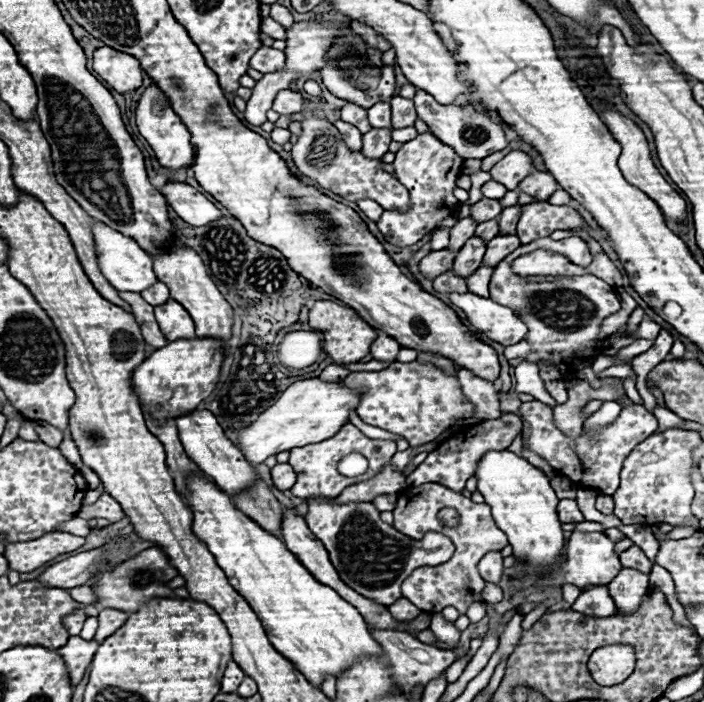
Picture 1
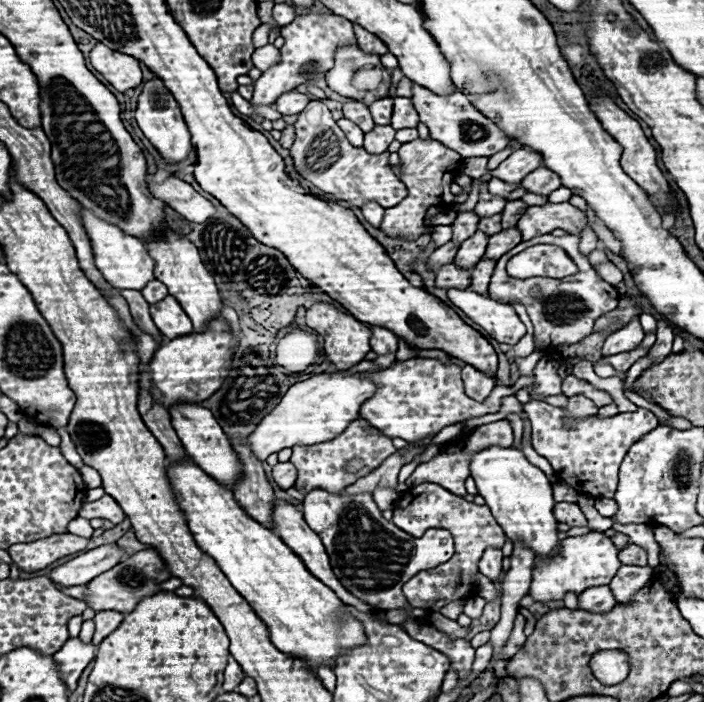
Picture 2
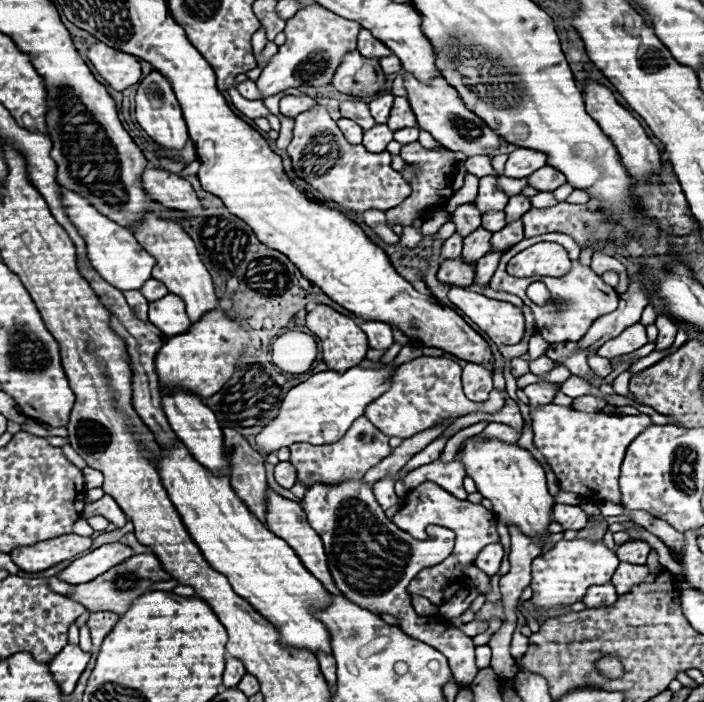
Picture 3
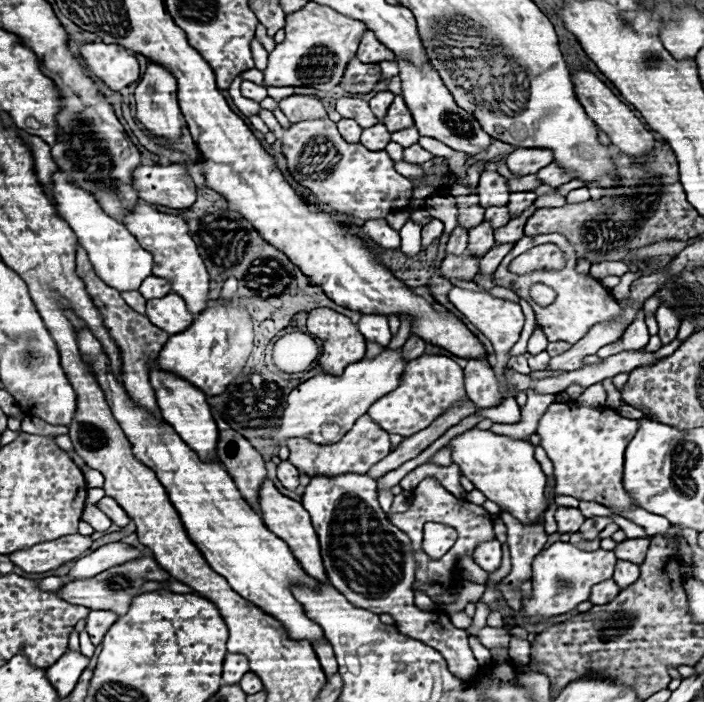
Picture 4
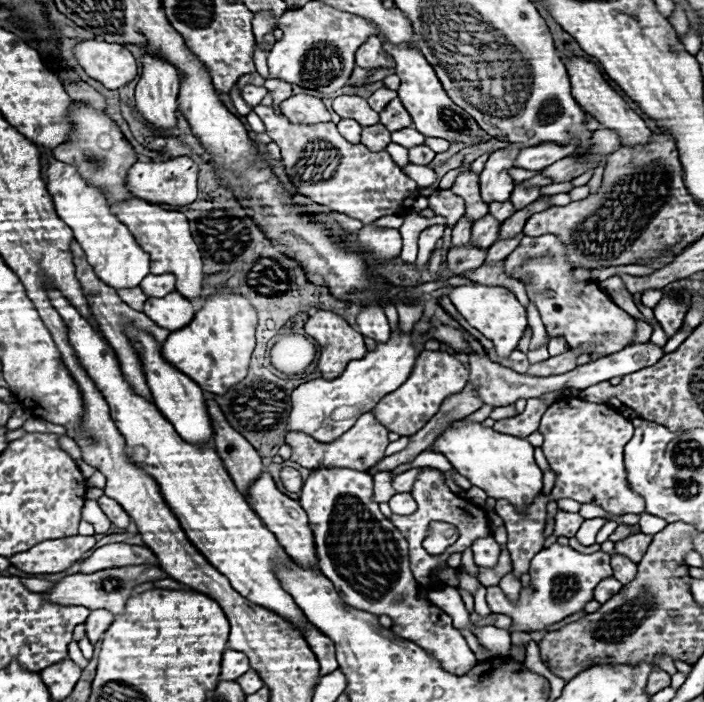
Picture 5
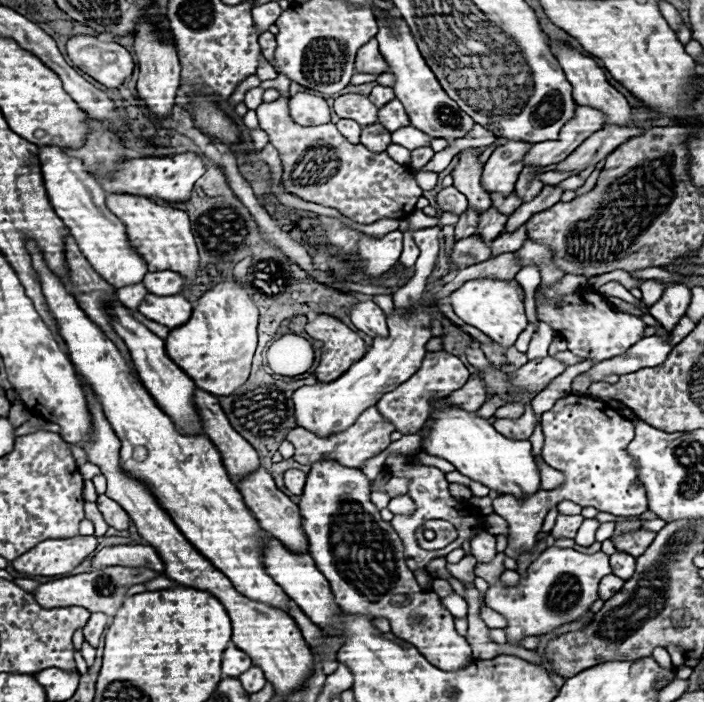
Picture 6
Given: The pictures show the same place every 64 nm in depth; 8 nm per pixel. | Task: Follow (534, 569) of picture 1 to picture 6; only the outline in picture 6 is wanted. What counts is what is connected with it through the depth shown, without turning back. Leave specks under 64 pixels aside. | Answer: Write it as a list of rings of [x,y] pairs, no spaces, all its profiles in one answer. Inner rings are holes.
[[[444,400],[436,402],[436,412],[432,412],[432,418],[426,424],[430,424],[432,430],[426,438],[424,452],[448,460],[460,474],[514,498],[524,498],[540,490],[540,472],[534,464],[528,440],[506,438],[498,434],[488,420],[478,418],[474,412],[456,410],[454,406],[444,408]]]

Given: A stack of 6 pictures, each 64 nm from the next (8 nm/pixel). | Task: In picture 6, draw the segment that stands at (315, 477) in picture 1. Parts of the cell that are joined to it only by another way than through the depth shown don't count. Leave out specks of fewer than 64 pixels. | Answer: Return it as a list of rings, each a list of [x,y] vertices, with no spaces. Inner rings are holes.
[[[372,406],[372,408],[364,410],[364,414],[360,414],[360,418],[348,430],[344,430],[340,434],[334,434],[332,438],[316,438],[314,434],[308,434],[308,430],[294,428],[286,436],[286,440],[294,444],[294,448],[296,448],[294,460],[300,462],[300,464],[312,466],[320,460],[334,460],[334,462],[338,462],[342,466],[348,466],[348,468],[362,468],[370,458],[378,456],[382,450],[388,448],[388,444],[392,442],[390,440],[392,432],[394,432],[392,424],[384,422],[384,418],[380,418],[378,410]]]

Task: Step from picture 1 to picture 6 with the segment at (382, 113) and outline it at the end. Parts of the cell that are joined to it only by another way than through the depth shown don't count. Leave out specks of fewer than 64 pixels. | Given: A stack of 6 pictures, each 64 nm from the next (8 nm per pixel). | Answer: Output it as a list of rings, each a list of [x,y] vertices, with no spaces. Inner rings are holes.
[[[376,86],[368,98],[370,98],[370,102],[372,102],[376,108],[382,108],[384,104],[388,104],[388,102],[390,102],[392,98],[396,98],[396,96],[394,96],[394,90],[392,90],[392,88],[388,88],[388,86]]]

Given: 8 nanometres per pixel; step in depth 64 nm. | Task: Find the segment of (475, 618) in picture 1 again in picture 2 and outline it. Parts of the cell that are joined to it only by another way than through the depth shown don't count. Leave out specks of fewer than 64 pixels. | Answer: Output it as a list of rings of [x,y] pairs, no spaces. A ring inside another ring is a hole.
[[[475,596],[467,600],[463,613],[470,618],[479,618],[482,615],[482,608],[486,604],[486,600],[480,596]]]

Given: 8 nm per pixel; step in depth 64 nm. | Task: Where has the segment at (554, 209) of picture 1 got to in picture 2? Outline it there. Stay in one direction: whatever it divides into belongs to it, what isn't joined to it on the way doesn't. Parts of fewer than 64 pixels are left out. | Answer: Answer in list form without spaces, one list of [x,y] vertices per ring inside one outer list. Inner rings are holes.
[[[568,202],[528,206],[528,210],[518,220],[518,230],[524,240],[532,240],[540,234],[550,234],[556,228],[562,228],[568,234],[580,234],[580,230],[584,230],[586,226],[588,220],[584,212]]]

